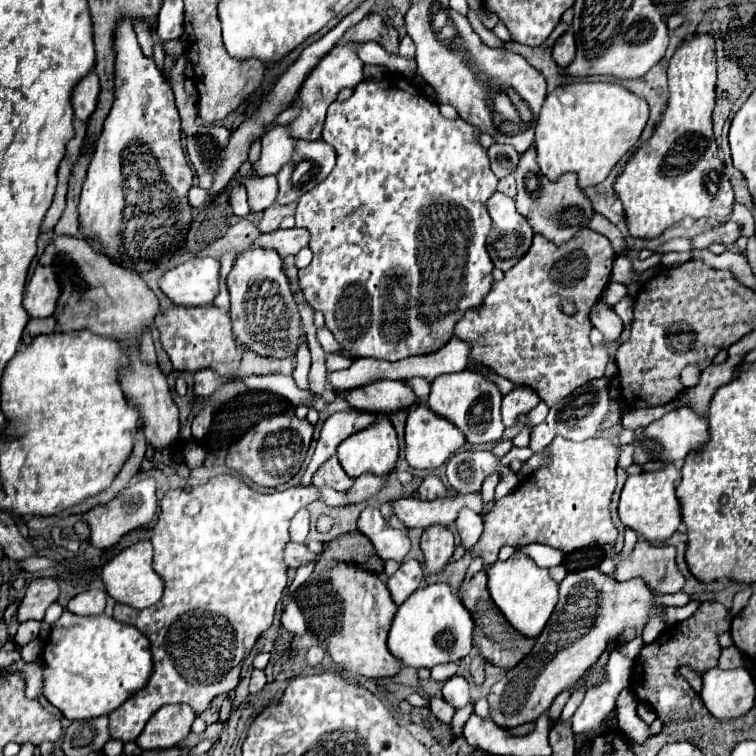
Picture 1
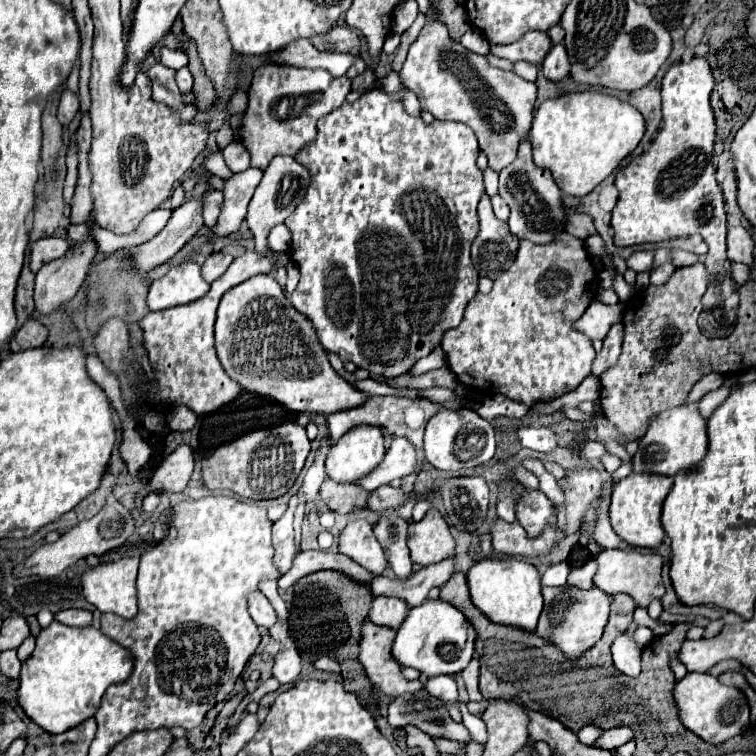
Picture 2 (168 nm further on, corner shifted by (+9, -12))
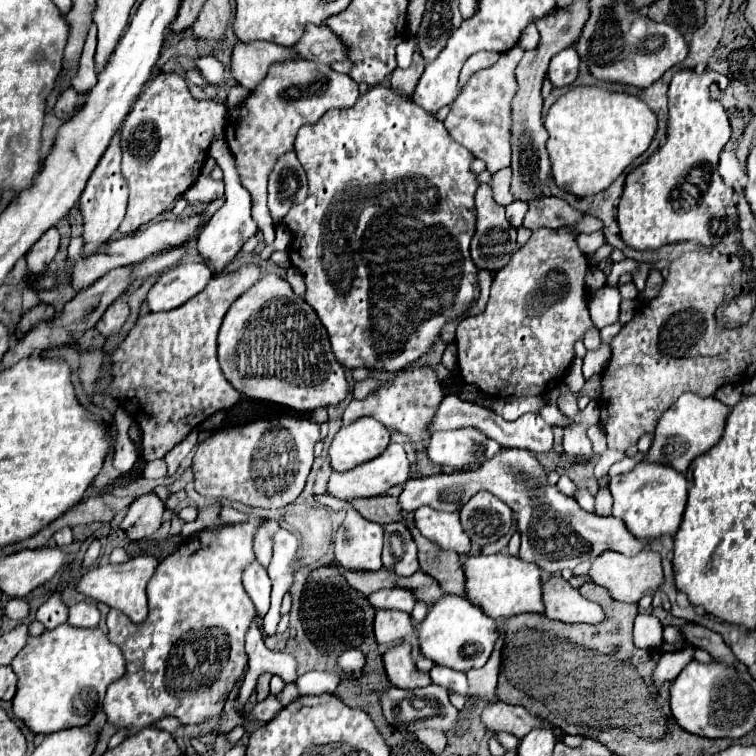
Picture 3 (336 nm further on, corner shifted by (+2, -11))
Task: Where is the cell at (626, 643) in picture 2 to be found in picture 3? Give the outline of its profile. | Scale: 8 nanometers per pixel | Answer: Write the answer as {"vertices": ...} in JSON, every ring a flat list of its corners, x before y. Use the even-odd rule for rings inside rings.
{"vertices":[[640,613,634,621,634,643,638,649,658,649,662,643,662,625,654,615]]}

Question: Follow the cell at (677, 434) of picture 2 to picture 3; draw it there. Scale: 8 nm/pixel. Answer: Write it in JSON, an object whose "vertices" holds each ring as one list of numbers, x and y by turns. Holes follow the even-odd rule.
{"vertices":[[684,393,660,419,654,435,654,443,646,455,648,461,656,461,656,463,664,463,674,467,680,473,686,473,690,463,706,453,708,449,712,449,724,431,726,425,726,417,730,413,730,407,726,407,724,403,720,403,716,397,700,397,696,393]]}

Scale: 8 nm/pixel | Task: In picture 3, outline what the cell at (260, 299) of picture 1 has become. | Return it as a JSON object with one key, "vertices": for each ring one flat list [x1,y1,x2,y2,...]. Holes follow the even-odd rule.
{"vertices":[[262,275,232,303,218,333,218,361,236,391,296,411,338,405,350,391,316,311,278,275]]}

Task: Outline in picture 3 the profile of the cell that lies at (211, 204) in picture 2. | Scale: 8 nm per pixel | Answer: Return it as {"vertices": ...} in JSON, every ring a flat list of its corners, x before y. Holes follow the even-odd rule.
{"vertices":[[198,177,196,183,184,193,188,203,210,203,224,195,224,181,216,181,212,177]]}

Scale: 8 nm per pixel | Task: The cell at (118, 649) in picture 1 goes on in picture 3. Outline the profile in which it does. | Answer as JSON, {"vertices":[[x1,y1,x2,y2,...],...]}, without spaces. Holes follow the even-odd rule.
{"vertices":[[64,623,38,637,30,637,14,657,12,669,18,677,18,689,12,699,14,715,32,733,48,735,88,725,94,709,104,699,106,687,124,675,126,661,120,647,108,643,108,637,98,627,78,629]]}

